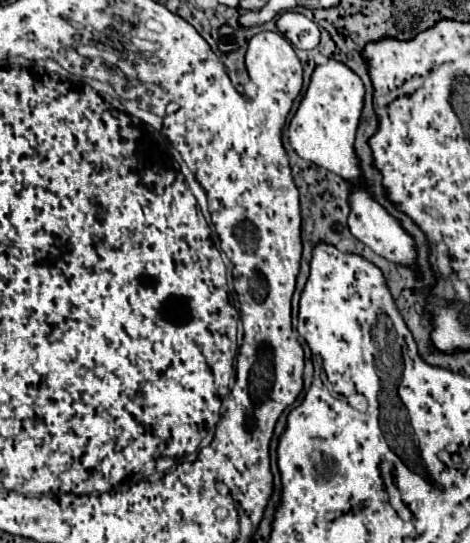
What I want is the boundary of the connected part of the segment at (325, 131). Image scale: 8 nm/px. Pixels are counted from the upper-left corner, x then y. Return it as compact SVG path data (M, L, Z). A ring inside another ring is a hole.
M329 59L325 65L315 67L311 85L289 123L289 143L295 153L301 159L321 165L347 181L355 181L359 177L359 161L353 151L353 141L363 109L363 95L365 89L361 79L343 63Z

